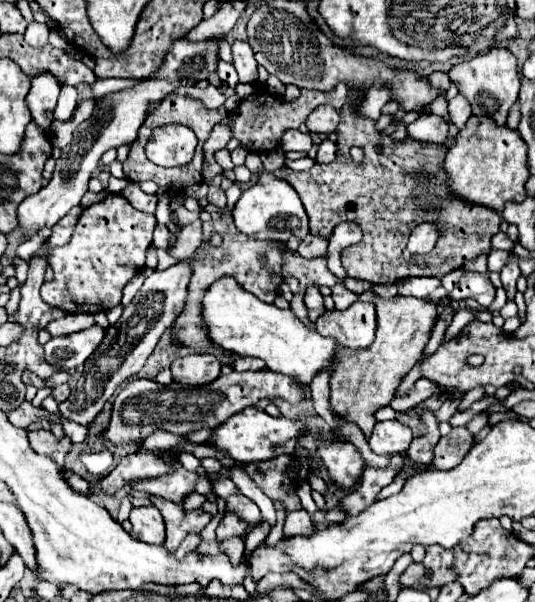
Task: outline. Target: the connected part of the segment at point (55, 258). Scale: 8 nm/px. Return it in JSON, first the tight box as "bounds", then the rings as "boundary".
{"bounds":[42,195,156,313],"boundary":[[[106,195],[100,203],[86,207],[82,211],[82,217],[78,219],[78,225],[74,225],[70,241],[64,247],[54,249],[54,253],[50,253],[48,257],[48,263],[54,269],[54,279],[42,285],[42,301],[52,307],[64,309],[66,313],[98,313],[116,307],[122,299],[122,289],[146,267],[146,251],[152,245],[154,227],[156,217],[136,211],[122,195]]]}

